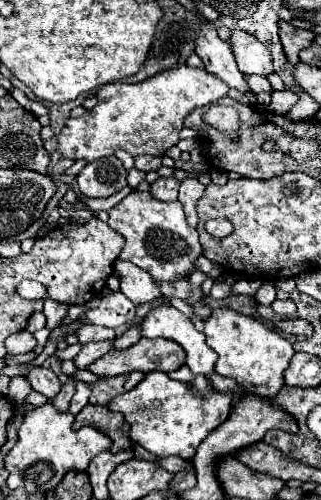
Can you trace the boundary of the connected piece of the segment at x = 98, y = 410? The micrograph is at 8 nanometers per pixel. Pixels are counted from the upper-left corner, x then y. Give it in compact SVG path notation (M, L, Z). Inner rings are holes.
M87 404L73 422L73 430L83 428L83 426L95 426L97 430L101 430L103 434L111 436L111 430L121 430L125 426L123 416L111 412L107 406L95 406L95 404Z

